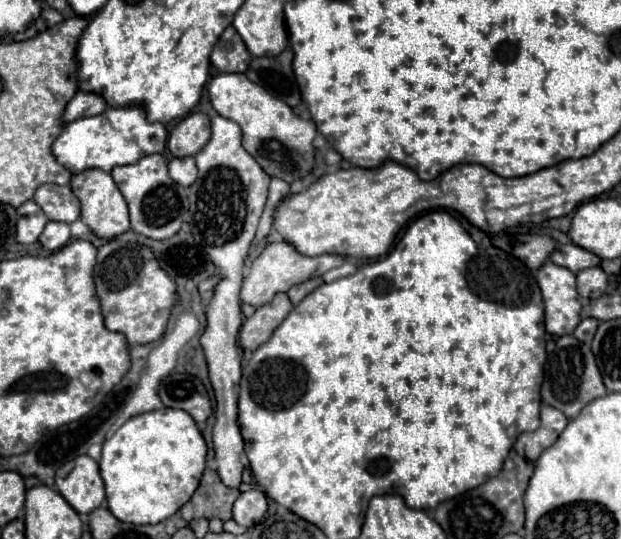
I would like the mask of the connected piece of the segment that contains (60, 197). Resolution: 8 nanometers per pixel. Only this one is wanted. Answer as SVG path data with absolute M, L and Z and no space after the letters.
M41 185L35 191L35 203L43 209L49 221L63 221L73 223L79 219L79 199L71 191L71 187L59 185Z

